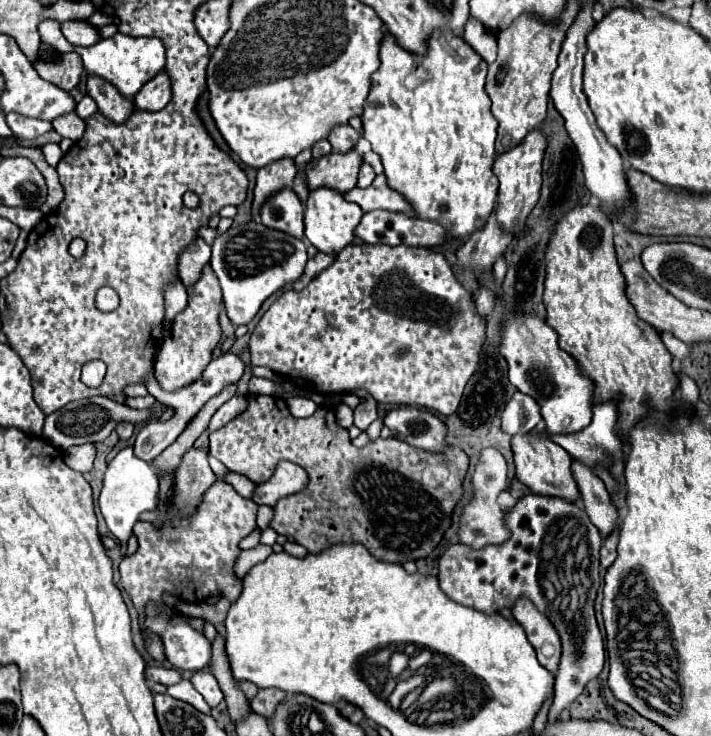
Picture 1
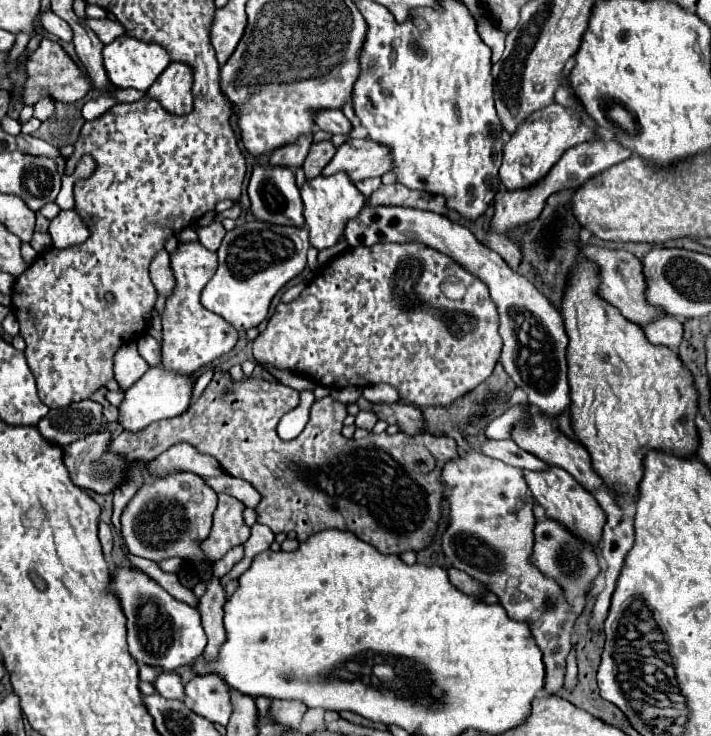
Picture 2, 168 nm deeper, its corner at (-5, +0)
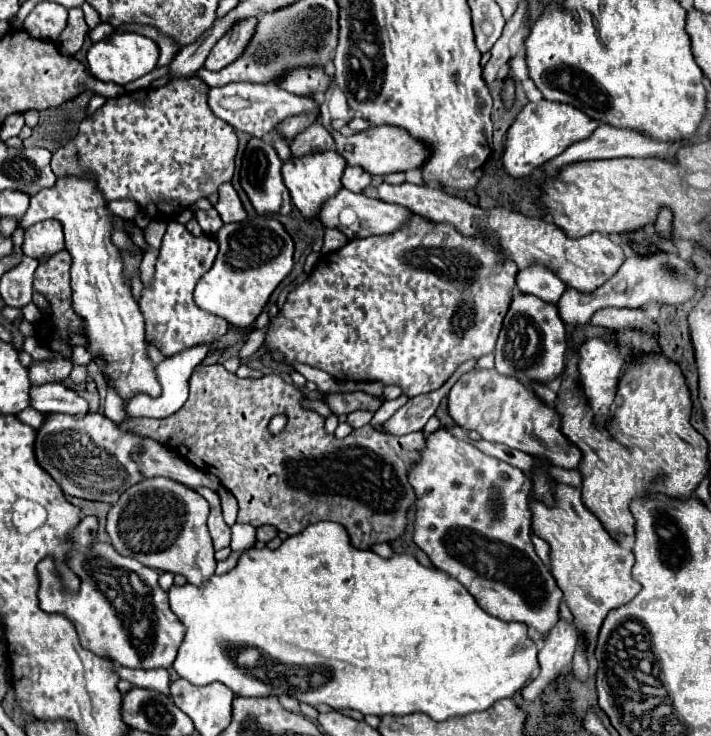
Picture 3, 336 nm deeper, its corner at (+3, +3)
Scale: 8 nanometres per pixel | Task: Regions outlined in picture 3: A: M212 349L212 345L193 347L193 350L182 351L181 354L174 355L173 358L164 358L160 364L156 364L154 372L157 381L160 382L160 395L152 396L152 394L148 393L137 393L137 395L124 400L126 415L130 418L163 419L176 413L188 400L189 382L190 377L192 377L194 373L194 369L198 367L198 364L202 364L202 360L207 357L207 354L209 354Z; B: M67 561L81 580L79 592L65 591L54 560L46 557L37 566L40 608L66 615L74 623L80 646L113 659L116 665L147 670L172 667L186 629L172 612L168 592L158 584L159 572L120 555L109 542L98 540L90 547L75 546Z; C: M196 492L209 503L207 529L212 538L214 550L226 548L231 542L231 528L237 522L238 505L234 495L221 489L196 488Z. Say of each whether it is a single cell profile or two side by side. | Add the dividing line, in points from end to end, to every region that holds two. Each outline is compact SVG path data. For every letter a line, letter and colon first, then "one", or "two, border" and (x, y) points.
A: one
B: one
C: two, border (218, 489), (217, 494), (220, 499), (223, 521), (230, 528)

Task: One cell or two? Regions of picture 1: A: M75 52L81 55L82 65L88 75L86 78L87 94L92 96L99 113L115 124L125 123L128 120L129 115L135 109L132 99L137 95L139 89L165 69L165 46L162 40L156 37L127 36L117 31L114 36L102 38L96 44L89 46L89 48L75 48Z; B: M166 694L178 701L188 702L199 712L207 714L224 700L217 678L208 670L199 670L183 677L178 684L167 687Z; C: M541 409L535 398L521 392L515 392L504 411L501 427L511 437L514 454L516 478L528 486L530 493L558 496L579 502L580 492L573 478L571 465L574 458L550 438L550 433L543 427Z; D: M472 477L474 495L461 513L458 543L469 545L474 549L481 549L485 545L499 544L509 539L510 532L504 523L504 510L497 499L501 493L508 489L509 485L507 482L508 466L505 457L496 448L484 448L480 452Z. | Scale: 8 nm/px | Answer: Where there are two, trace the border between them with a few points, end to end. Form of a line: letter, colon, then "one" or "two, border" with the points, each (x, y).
A: two, border (88, 75), (106, 79), (121, 94), (131, 100)
B: two, border (189, 677), (193, 688), (212, 706)
C: two, border (541, 425), (525, 433), (515, 433), (511, 437)
D: one

